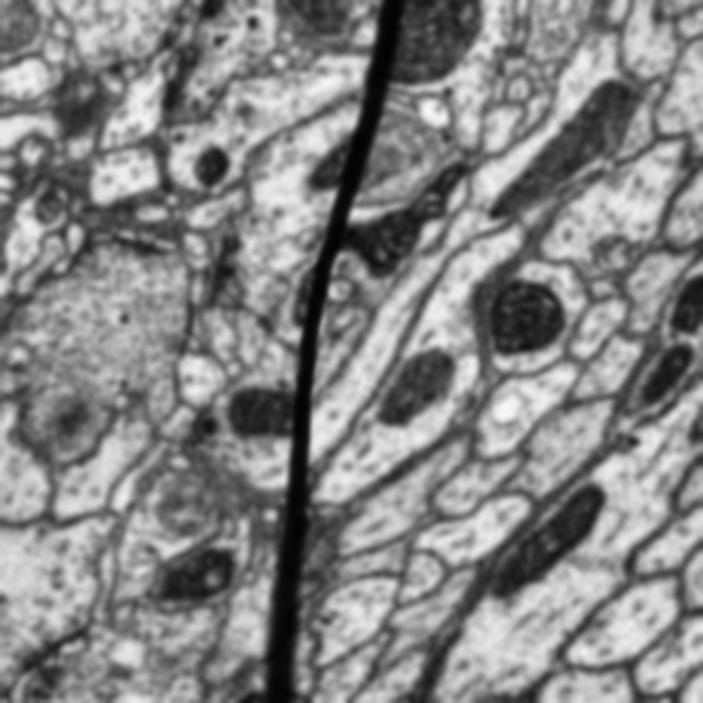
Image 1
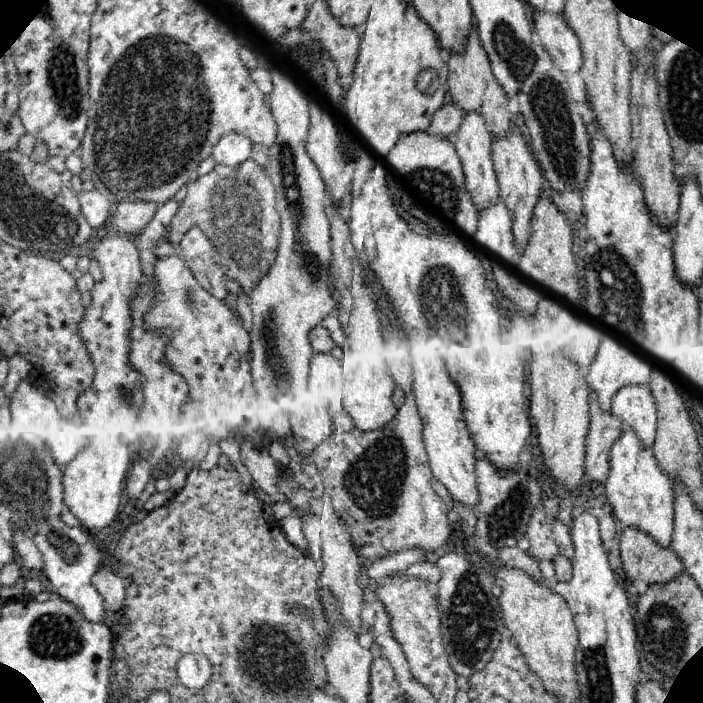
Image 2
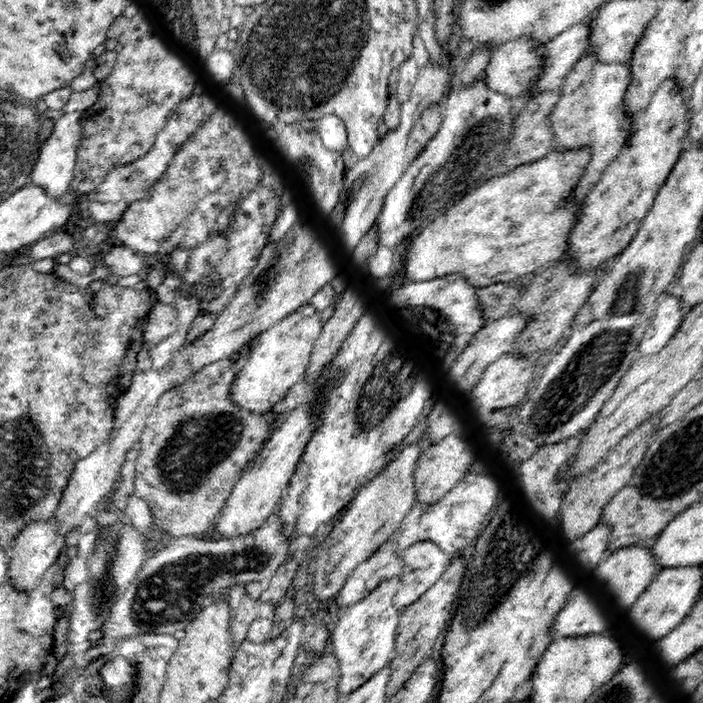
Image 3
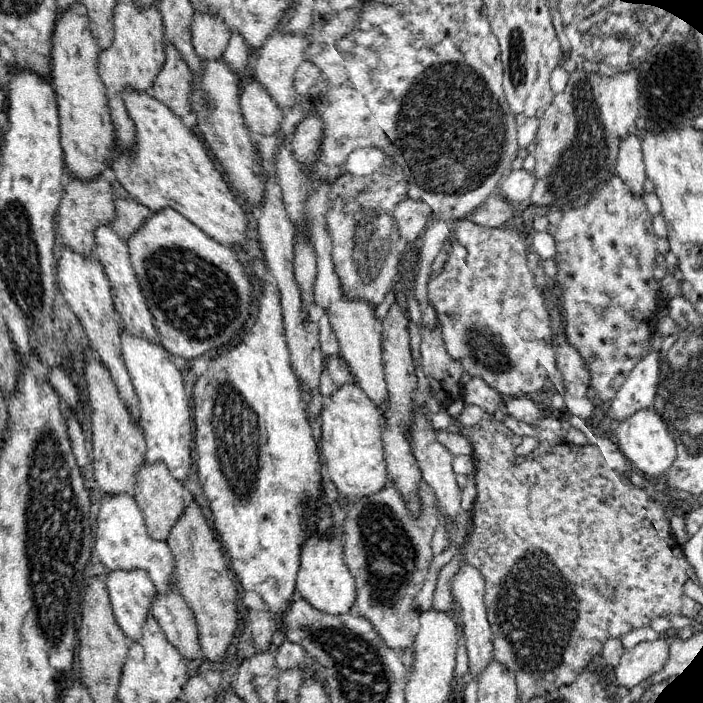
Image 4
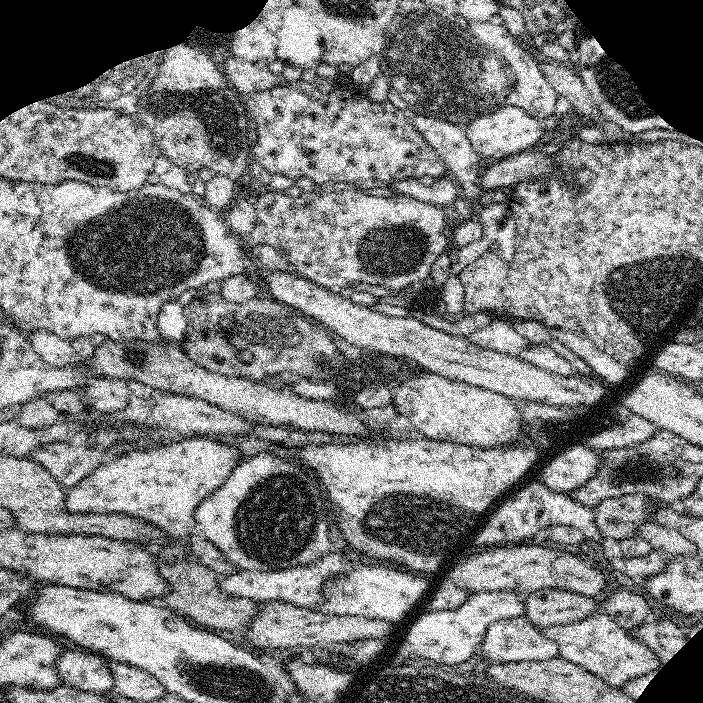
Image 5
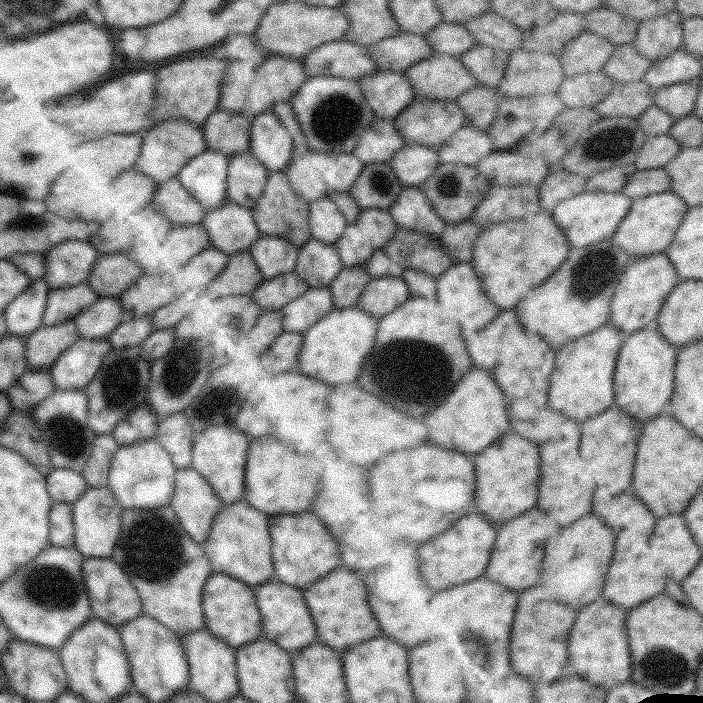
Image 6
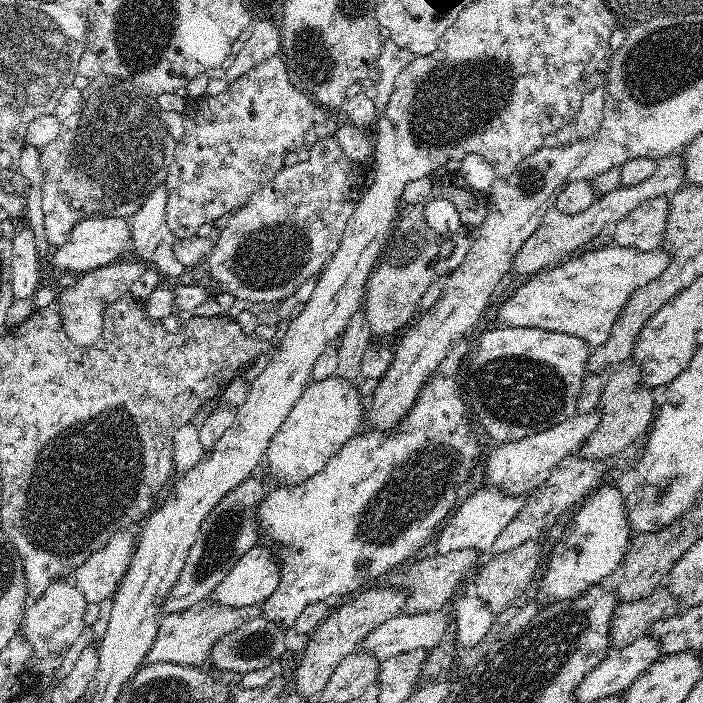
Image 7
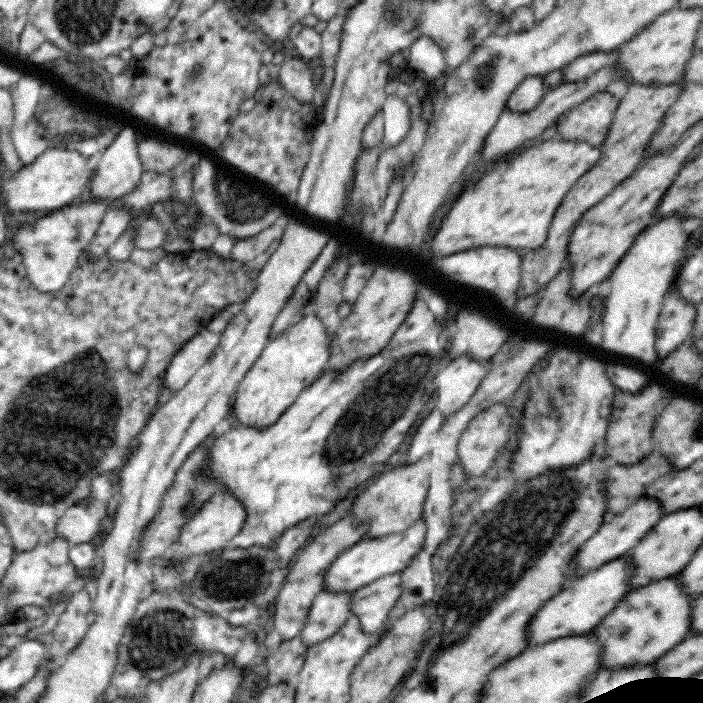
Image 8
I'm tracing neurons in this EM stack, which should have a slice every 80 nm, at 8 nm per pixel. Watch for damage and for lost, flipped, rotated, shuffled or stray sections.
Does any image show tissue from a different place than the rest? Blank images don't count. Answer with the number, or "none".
6

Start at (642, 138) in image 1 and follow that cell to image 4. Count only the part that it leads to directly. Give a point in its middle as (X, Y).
(171, 87)

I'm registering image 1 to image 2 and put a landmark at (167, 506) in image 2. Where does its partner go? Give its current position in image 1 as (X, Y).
(138, 251)

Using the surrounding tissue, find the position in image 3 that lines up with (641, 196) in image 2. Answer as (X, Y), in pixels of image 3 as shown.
(579, 487)

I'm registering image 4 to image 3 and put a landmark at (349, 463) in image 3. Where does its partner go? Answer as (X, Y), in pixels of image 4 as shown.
(237, 514)

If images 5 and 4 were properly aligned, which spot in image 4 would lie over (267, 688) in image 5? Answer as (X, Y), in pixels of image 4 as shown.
(33, 303)

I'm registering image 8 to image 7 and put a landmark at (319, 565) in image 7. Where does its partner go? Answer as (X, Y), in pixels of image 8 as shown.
(295, 493)

